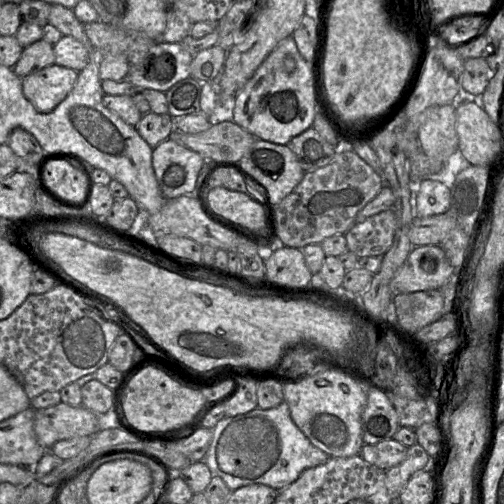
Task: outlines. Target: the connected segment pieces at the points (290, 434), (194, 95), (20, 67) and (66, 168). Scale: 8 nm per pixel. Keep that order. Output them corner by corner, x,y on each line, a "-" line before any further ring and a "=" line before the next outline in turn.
283,401
271,409
255,408
245,414
224,417
213,428
213,437
204,457
212,476
221,477
233,491
250,484
265,484
276,490
284,489
293,483
309,468
326,463
330,456
314,446
305,434
295,425
288,404
=
189,77
181,80
168,89
165,94
168,114
171,117
201,113
201,84
196,79
=
41,39
23,49
21,57
12,68
15,74
23,78
43,68
55,64
53,45
=
48,161
43,167
43,178
46,186
63,199
78,203
85,196
84,174
67,161

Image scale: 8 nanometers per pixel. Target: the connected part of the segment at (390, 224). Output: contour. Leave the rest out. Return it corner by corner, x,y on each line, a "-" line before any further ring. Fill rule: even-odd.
387,209
370,216
361,223
354,223
344,234
347,242
347,249
353,252
358,258
382,256
393,243
396,225
397,217
393,209

